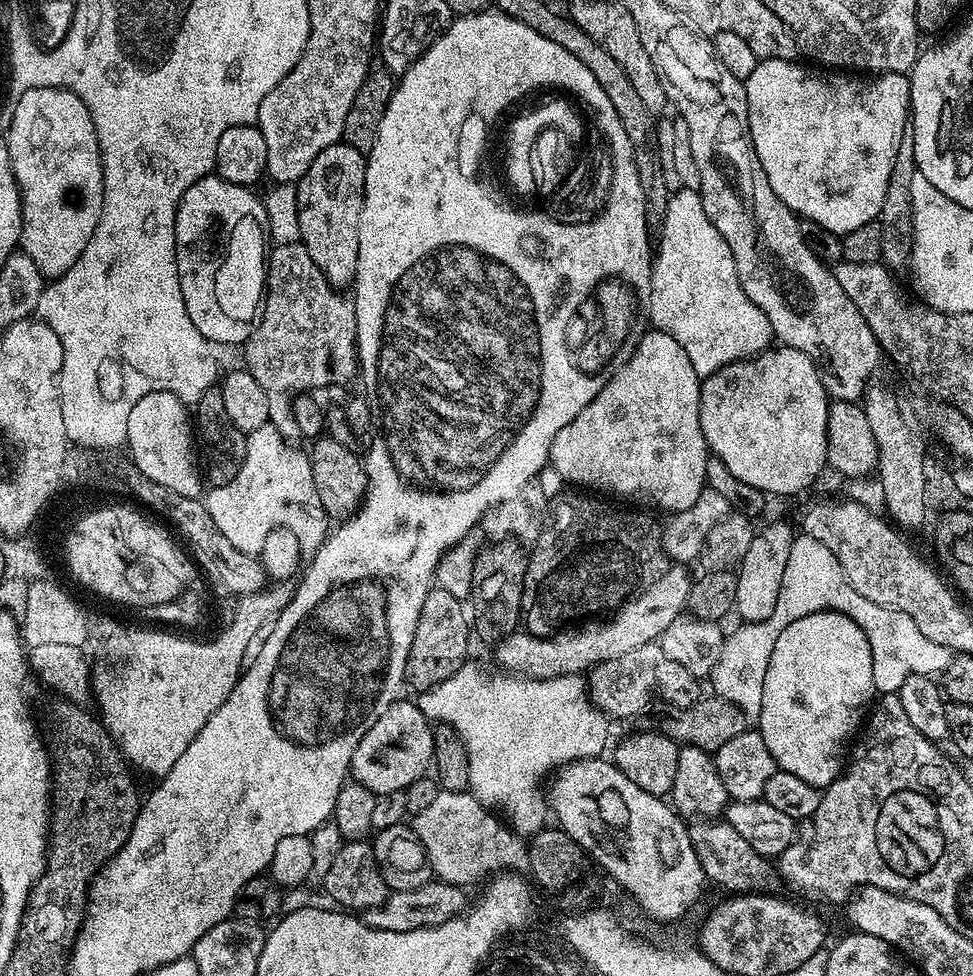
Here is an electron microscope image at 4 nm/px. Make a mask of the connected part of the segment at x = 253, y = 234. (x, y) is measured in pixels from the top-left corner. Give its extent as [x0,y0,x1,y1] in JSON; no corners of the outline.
[176,174,266,345]

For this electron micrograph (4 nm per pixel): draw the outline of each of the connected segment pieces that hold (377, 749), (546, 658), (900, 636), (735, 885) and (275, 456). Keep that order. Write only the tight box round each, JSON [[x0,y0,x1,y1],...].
[[351,698,433,796],[495,563,694,679],[710,534,954,722],[688,818,774,894],[210,424,330,554]]

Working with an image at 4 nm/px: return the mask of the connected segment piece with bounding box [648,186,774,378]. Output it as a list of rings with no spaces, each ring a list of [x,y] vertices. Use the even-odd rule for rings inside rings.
[[[683,186],[671,193],[658,231],[660,245],[657,243],[654,248],[648,299],[651,327],[657,332],[670,334],[670,338],[674,338],[674,342],[678,342],[678,346],[686,350],[690,366],[694,366],[701,378],[714,374],[719,368],[725,368],[736,360],[747,360],[749,356],[769,351],[774,340],[770,322],[766,314],[762,314],[762,310],[758,310],[754,302],[750,302],[746,290],[742,290],[742,282],[734,266],[734,254],[730,254],[726,238],[718,234],[714,222],[706,218],[706,206],[702,206],[702,198],[697,189]]]

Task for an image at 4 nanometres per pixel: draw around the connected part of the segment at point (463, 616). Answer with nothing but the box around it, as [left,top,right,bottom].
[404,586,470,690]

